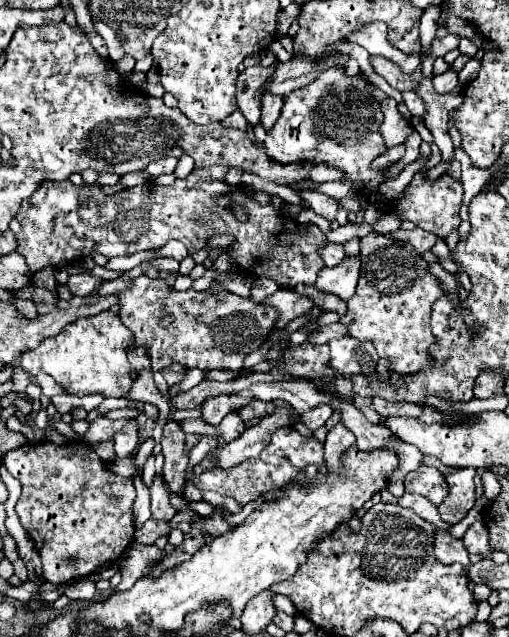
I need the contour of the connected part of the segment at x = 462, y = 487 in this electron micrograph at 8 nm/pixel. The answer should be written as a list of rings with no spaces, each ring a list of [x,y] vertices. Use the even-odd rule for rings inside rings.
[[[425,456],[423,464],[437,468],[445,476],[445,480],[449,484],[449,496],[439,506],[441,518],[447,524],[461,522],[475,504],[475,484],[473,484],[475,470],[473,468],[449,468],[449,466],[443,466],[441,460],[435,458],[435,456]]]

